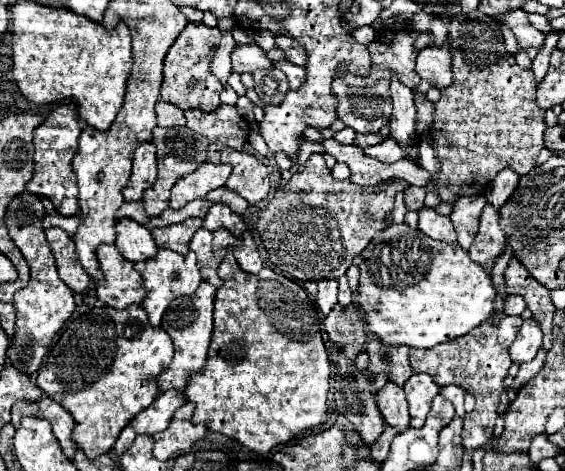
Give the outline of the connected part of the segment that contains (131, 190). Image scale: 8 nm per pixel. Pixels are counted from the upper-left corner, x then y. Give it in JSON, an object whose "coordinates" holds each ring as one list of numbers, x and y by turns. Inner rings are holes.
{"coordinates":[[137,151,137,163,133,167,133,175,129,185,123,189,125,201,139,201,143,197,143,191,147,187,151,187,157,179,157,163,155,163,155,155,151,155,151,159,147,159,149,163,139,163,141,155,151,155,151,153,143,153]]}

